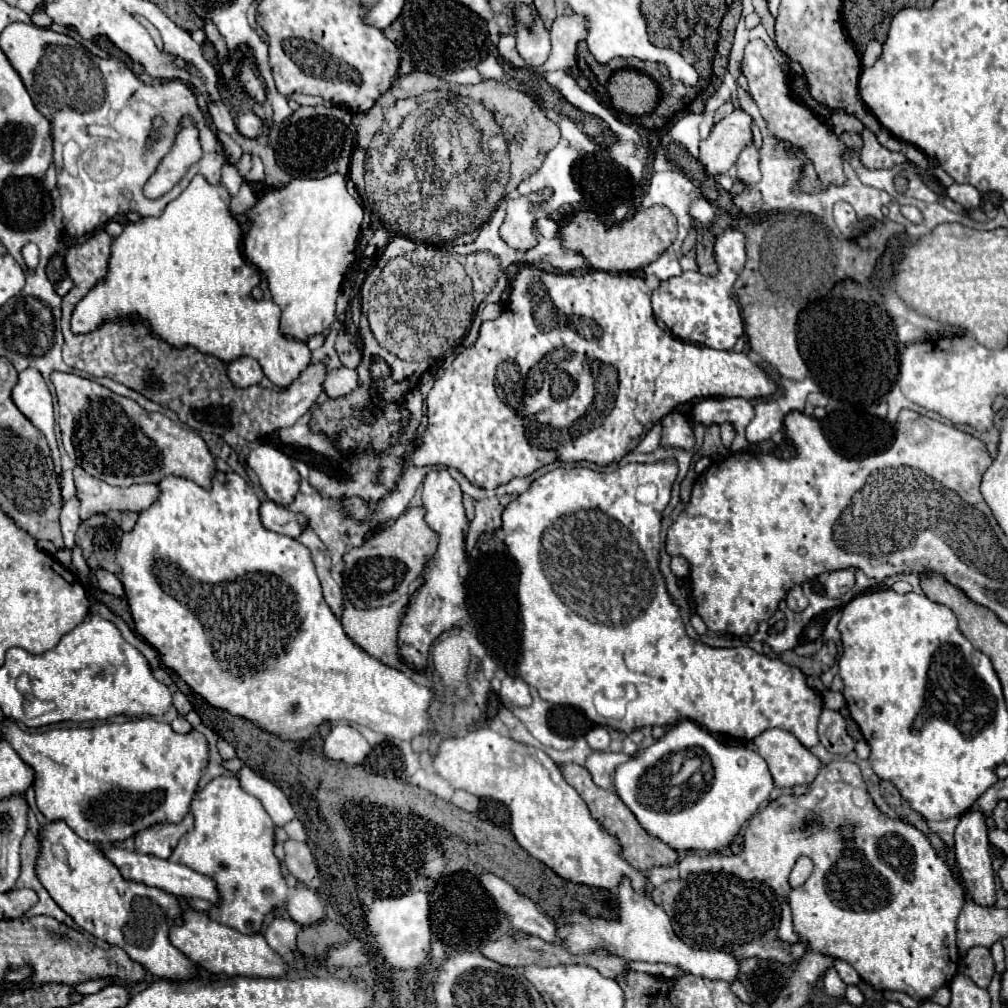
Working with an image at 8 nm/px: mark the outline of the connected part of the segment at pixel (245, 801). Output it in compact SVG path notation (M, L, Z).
M219 776L211 784L213 792L205 788L191 802L195 814L193 832L183 836L169 856L171 862L185 864L217 882L221 904L217 904L209 916L241 934L259 934L259 930L263 930L265 914L279 906L287 906L289 916L301 926L321 922L325 908L321 906L317 892L309 888L289 888L285 884L281 864L273 854L275 824L263 804L255 796L243 792L235 776Z

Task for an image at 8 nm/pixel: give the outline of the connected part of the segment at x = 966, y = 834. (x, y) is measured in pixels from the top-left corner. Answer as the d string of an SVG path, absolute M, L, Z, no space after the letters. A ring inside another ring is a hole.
M969 810L959 818L959 826L955 830L955 858L959 864L959 876L963 888L971 894L973 902L981 906L993 906L995 902L995 876L989 858L989 836L985 826L985 814L981 810Z

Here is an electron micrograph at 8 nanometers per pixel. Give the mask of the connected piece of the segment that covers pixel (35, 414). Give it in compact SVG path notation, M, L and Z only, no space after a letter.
M27 368L19 372L19 382L15 384L11 396L15 406L45 434L53 452L57 474L61 476L61 460L59 460L59 450L53 434L53 398L47 388L47 382L37 370Z

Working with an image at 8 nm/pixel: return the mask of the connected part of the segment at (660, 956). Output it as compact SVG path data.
M627 876L621 878L619 886L619 920L605 920L603 918L591 918L588 914L579 912L563 912L563 918L559 920L559 938L567 942L567 950L573 954L595 950L599 944L603 944L609 952L619 954L629 960L637 962L665 962L681 966L685 972L695 976L707 976L731 982L737 978L737 960L731 954L719 952L719 950L695 950L681 942L675 932L671 930L671 920L664 909L655 904L649 896L649 892L637 892L633 890Z

